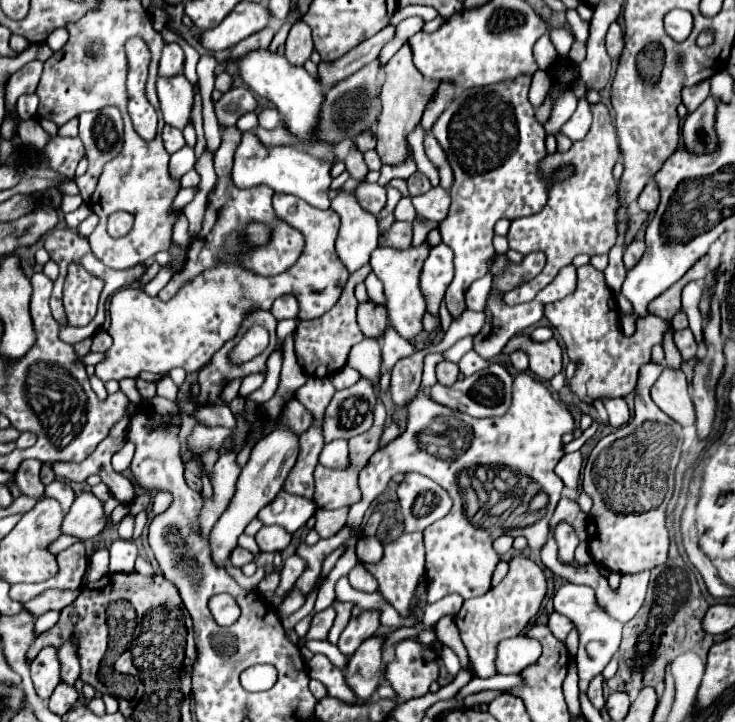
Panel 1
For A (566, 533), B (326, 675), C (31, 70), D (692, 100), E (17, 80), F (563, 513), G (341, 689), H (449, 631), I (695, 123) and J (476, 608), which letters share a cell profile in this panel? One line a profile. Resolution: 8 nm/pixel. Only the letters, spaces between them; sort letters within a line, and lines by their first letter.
A
B G
C E
D
F
H
I
J

